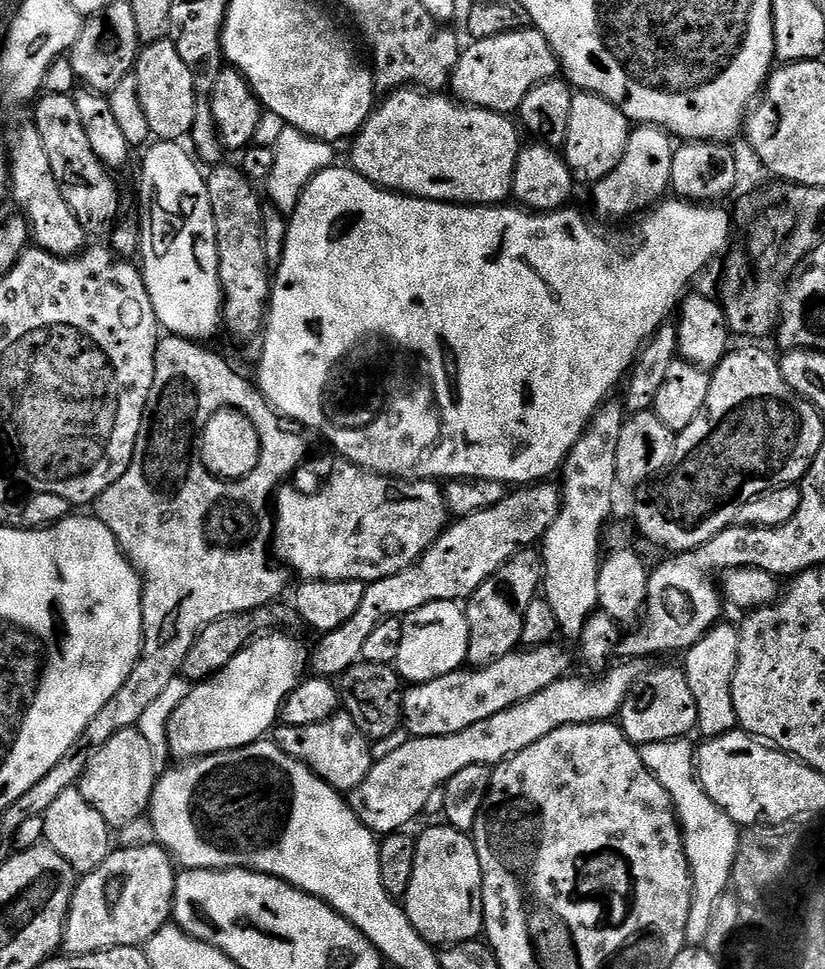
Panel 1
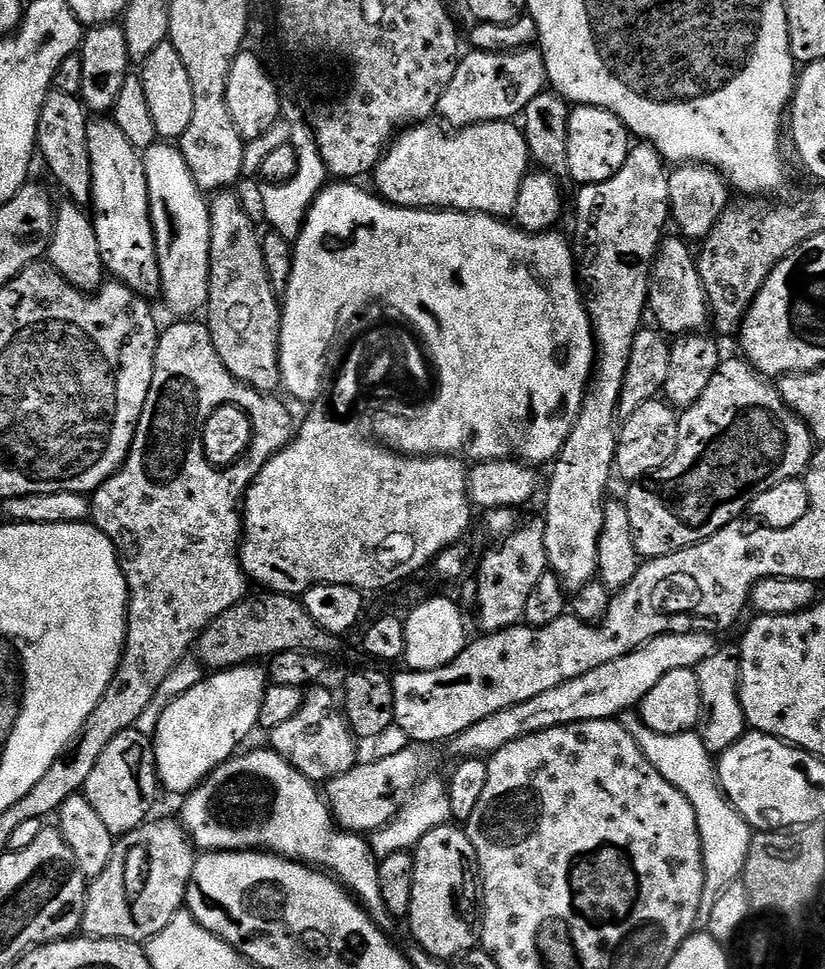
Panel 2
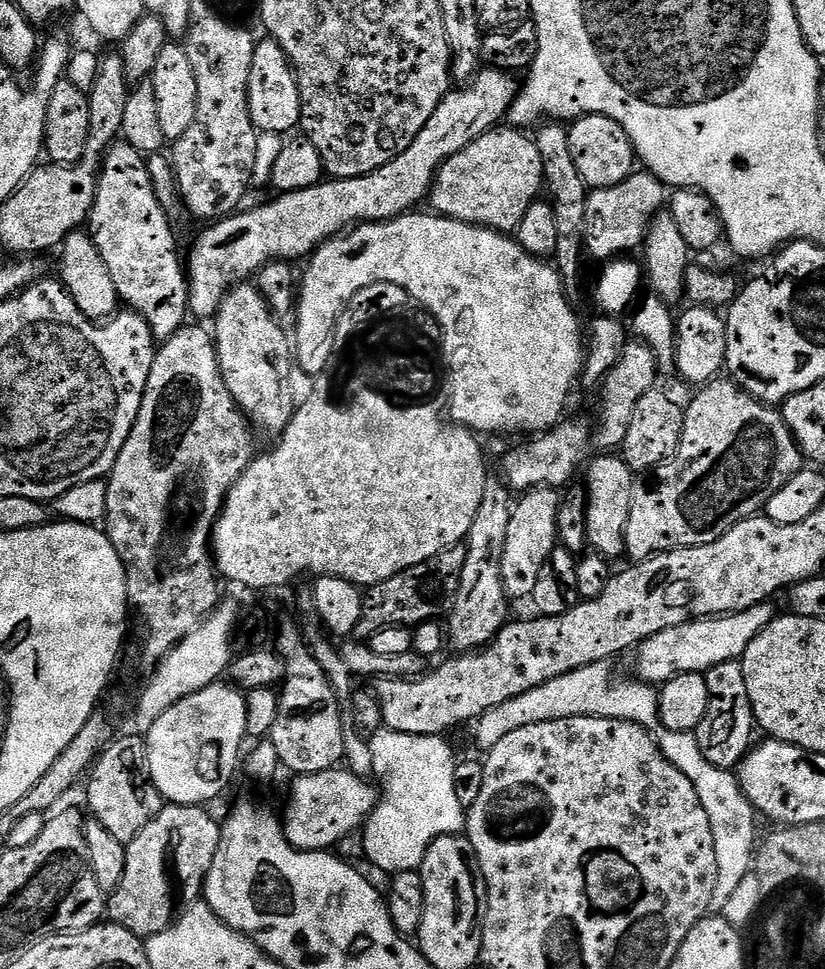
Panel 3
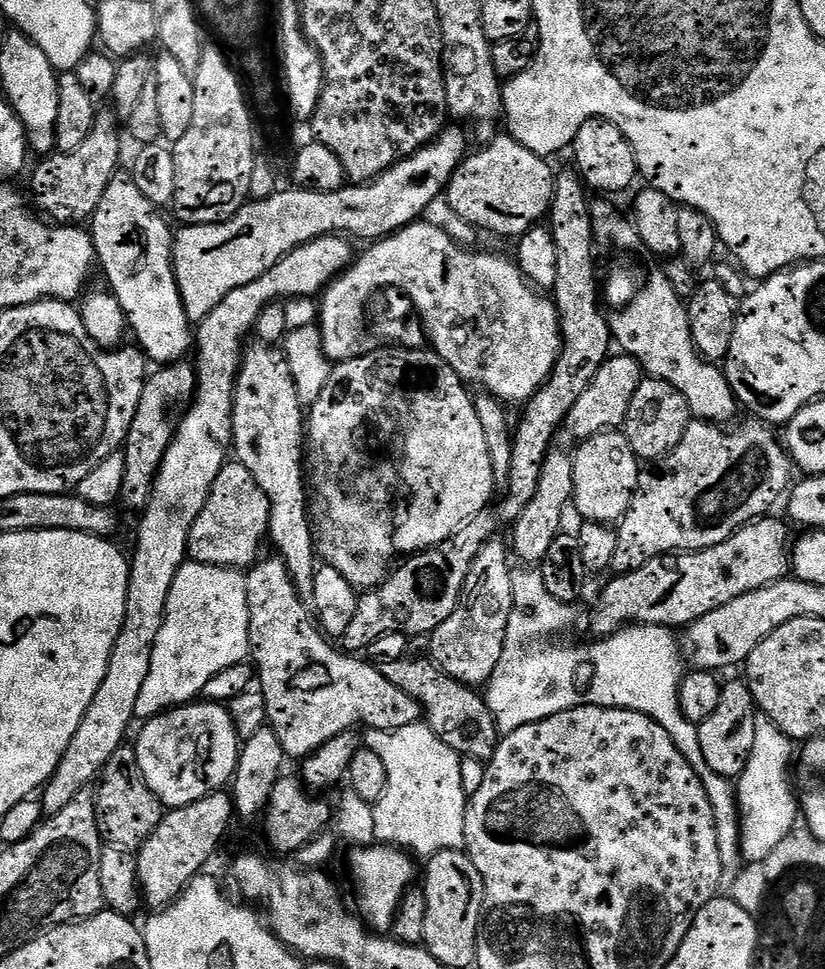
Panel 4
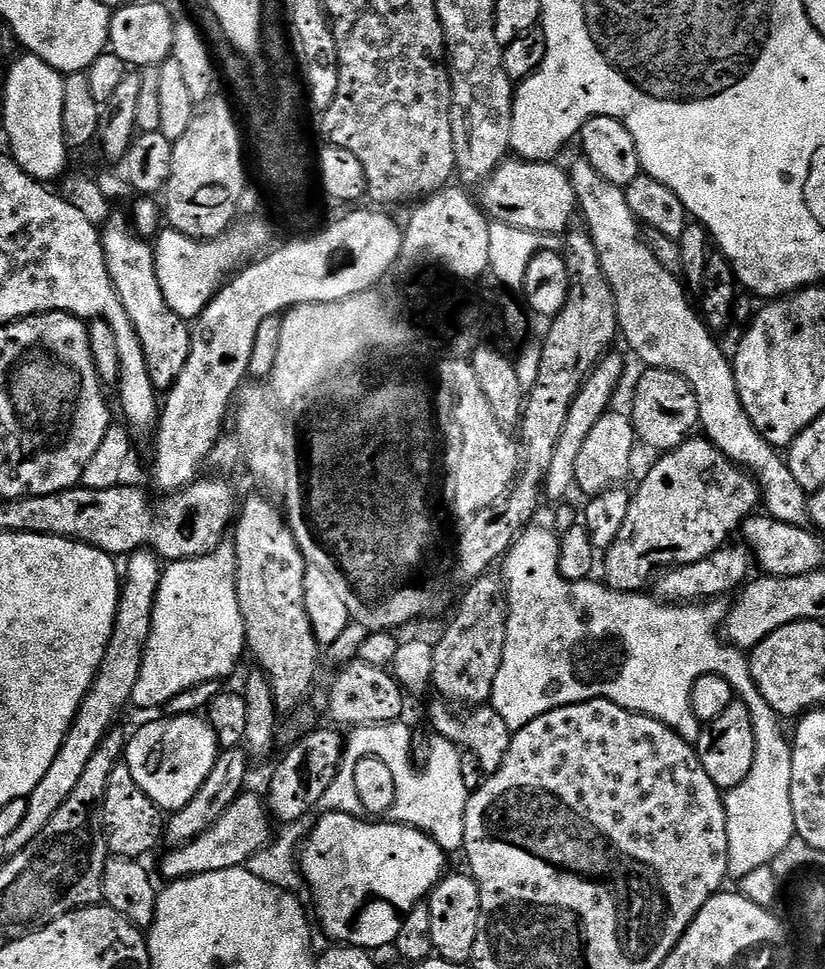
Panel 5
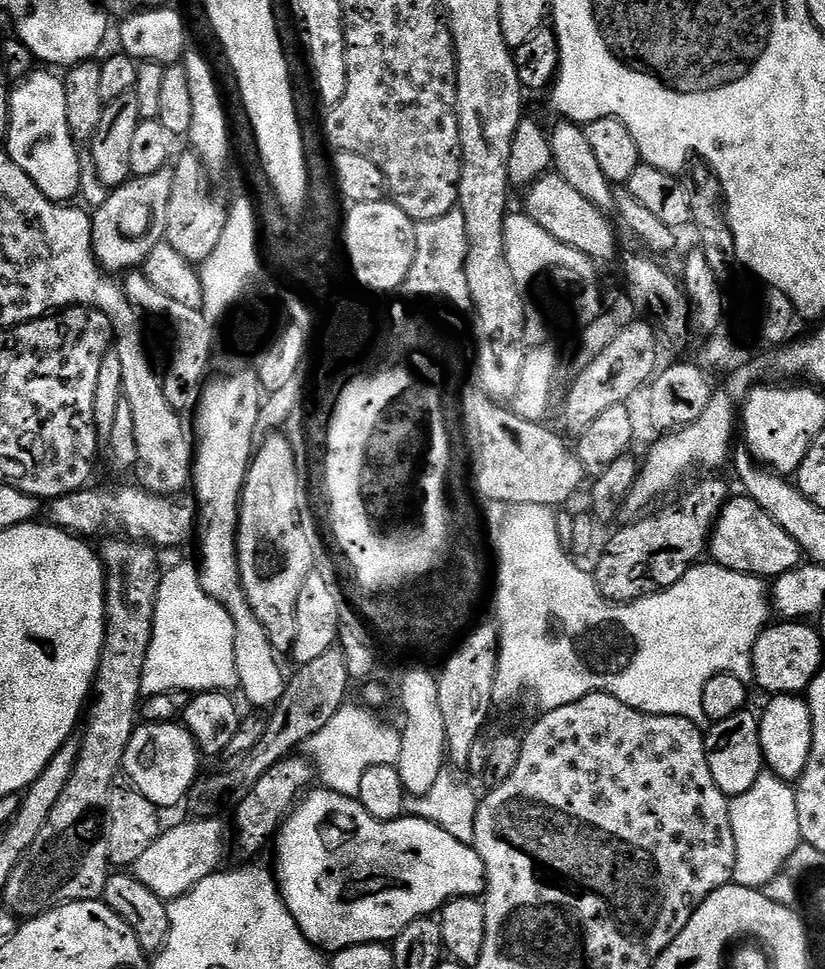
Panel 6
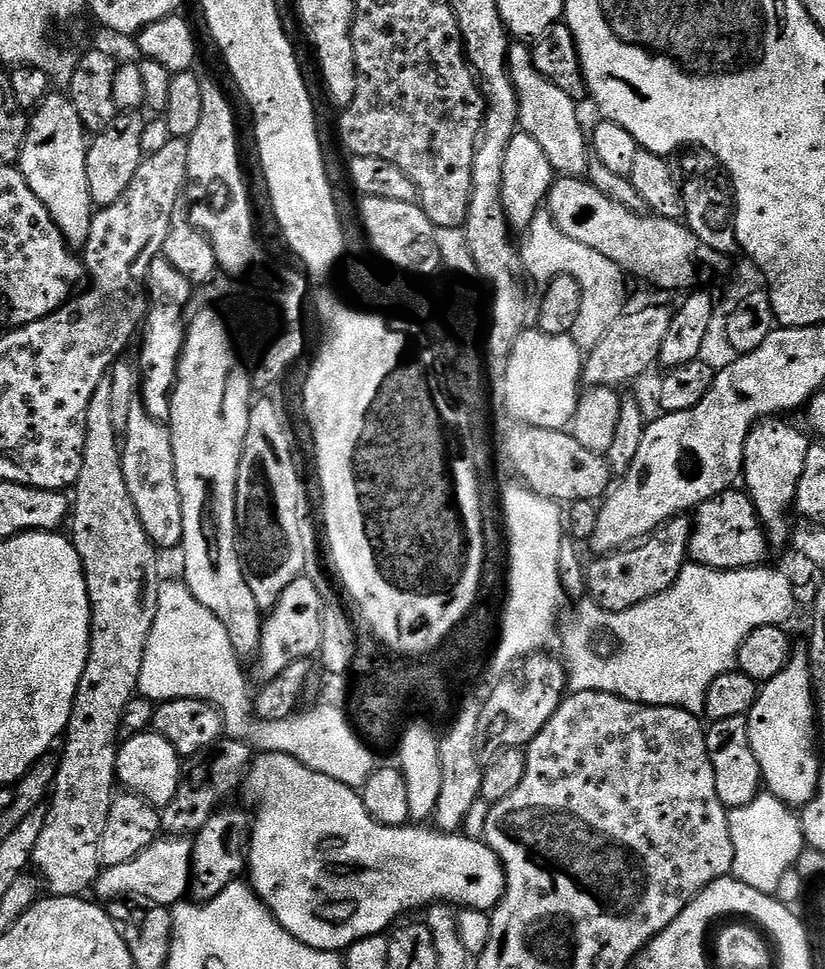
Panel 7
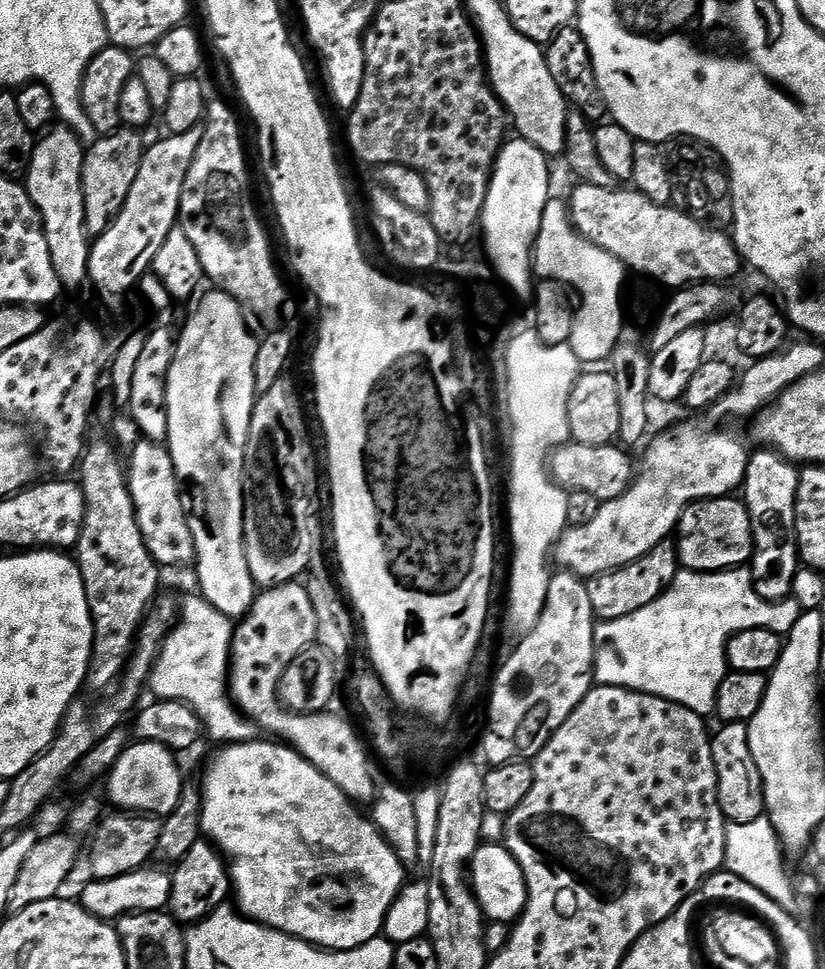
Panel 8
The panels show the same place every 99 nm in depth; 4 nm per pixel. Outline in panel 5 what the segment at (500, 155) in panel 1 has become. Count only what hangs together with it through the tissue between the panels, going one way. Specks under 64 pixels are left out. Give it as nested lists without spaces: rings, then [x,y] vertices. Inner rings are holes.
[[[505,160],[479,189],[480,208],[495,223],[518,226],[520,230],[538,232],[545,238],[551,238],[555,232],[567,233],[573,227],[572,219],[575,216],[577,219],[578,205],[567,171],[558,165],[543,160]]]

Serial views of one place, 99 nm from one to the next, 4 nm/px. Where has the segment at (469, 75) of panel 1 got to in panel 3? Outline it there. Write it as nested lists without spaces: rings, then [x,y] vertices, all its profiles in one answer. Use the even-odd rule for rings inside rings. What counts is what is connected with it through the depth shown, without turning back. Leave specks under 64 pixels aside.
[[[481,67],[480,71],[472,77],[471,80],[467,81],[463,85],[464,88],[461,92],[456,92],[456,90],[449,91],[448,95],[442,98],[442,102],[438,106],[438,110],[434,110],[434,114],[430,114],[430,122],[426,122],[426,126],[422,126],[422,134],[418,134],[418,138],[414,138],[414,142],[410,146],[410,150],[406,150],[402,154],[398,154],[398,158],[394,158],[394,162],[390,162],[386,166],[382,166],[378,170],[374,170],[370,174],[365,176],[359,176],[358,178],[346,178],[345,180],[334,180],[331,178],[325,179],[319,184],[310,186],[306,190],[298,190],[297,192],[286,192],[277,195],[275,198],[277,200],[272,200],[269,204],[264,204],[261,208],[252,208],[249,212],[244,212],[245,210],[237,211],[231,216],[226,216],[222,220],[215,221],[196,241],[192,244],[192,249],[189,250],[188,256],[186,252],[186,279],[188,282],[188,310],[189,313],[194,317],[197,316],[197,321],[208,322],[215,317],[216,312],[220,308],[220,304],[224,300],[224,296],[229,292],[231,288],[235,288],[236,285],[245,283],[249,278],[255,277],[261,268],[266,267],[272,261],[287,261],[295,262],[294,260],[303,261],[305,258],[311,257],[312,253],[320,247],[321,244],[325,244],[327,240],[333,239],[345,230],[351,229],[353,226],[358,224],[379,224],[382,220],[395,220],[397,216],[403,216],[405,214],[411,213],[412,208],[420,199],[427,197],[432,190],[432,184],[436,181],[436,174],[439,172],[441,166],[443,166],[446,161],[450,158],[454,158],[454,154],[462,154],[462,150],[466,150],[466,146],[470,146],[470,142],[474,142],[478,138],[482,138],[482,134],[491,132],[493,128],[497,127],[501,123],[500,120],[509,115],[512,110],[512,104],[516,100],[516,96],[520,93],[521,85],[516,84],[517,77],[510,72],[503,72],[502,70],[494,70],[493,68]]]

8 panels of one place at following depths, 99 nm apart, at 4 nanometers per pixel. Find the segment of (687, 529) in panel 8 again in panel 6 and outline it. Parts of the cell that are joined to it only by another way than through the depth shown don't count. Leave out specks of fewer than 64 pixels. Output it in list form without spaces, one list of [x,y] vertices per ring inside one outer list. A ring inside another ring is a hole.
[[[743,494],[733,495],[716,515],[710,537],[710,556],[726,570],[761,578],[781,576],[802,563],[798,542],[794,542],[794,538],[790,538],[790,534],[786,534],[786,530],[782,530],[782,526],[758,506],[758,502]]]

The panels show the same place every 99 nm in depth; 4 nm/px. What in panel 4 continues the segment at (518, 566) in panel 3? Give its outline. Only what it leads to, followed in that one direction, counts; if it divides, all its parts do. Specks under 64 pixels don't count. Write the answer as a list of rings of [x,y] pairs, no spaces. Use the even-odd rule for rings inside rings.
[[[549,451],[544,459],[542,474],[538,478],[538,490],[534,490],[534,498],[530,498],[530,506],[522,510],[522,514],[511,525],[512,540],[510,548],[516,556],[528,566],[539,565],[540,561],[546,558],[554,538],[561,535],[560,523],[564,520],[564,507],[567,509],[572,502],[572,491],[574,490],[574,474],[572,473],[572,456]]]

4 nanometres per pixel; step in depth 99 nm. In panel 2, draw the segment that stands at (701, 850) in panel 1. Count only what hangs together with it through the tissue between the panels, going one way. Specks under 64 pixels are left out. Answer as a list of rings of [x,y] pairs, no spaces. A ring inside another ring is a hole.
[[[632,710],[620,713],[618,719],[620,725],[636,739],[642,754],[646,754],[650,766],[654,766],[654,770],[658,770],[658,774],[662,774],[662,778],[666,778],[670,786],[678,786],[678,790],[682,790],[682,794],[690,798],[690,806],[694,806],[706,874],[702,906],[696,922],[697,925],[706,926],[719,896],[732,883],[743,877],[754,830],[738,814],[736,807],[724,797],[720,780],[716,777],[716,760],[713,753],[706,750],[703,735],[663,736],[650,730],[650,726],[646,726],[639,715]]]

